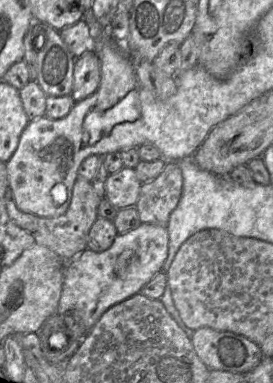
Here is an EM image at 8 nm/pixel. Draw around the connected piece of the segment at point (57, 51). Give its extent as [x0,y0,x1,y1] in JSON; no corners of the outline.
[32,23,76,96]

